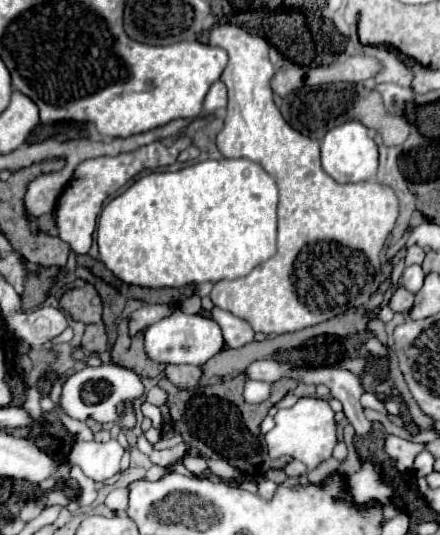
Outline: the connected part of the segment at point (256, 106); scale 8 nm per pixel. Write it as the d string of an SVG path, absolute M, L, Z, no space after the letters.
M216 25L210 31L210 45L226 49L230 61L222 73L222 81L228 87L228 111L224 119L224 129L218 133L216 145L224 157L242 157L260 163L272 177L276 177L280 187L278 205L278 253L268 261L260 263L246 277L232 281L218 281L210 293L216 307L232 311L236 317L250 323L256 333L282 335L298 331L322 321L328 321L348 309L364 307L372 293L378 291L380 279L380 251L386 237L394 229L398 217L396 193L376 181L362 183L336 183L324 173L320 165L320 145L316 139L304 137L292 129L280 109L274 105L274 93L270 81L274 77L274 67L268 59L268 41L250 35L238 25Z

